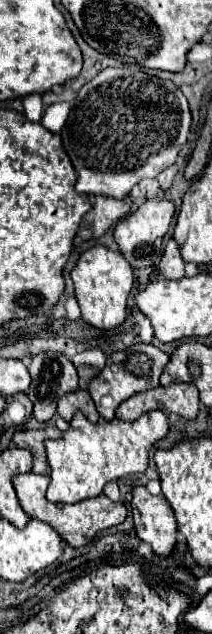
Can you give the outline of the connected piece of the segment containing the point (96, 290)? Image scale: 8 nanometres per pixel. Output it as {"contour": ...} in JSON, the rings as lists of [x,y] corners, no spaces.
{"contour":[[[95,245],[81,253],[77,265],[71,271],[75,283],[75,297],[81,307],[81,317],[97,329],[115,329],[125,321],[127,295],[133,287],[133,267],[119,251],[111,251],[105,245]]]}

